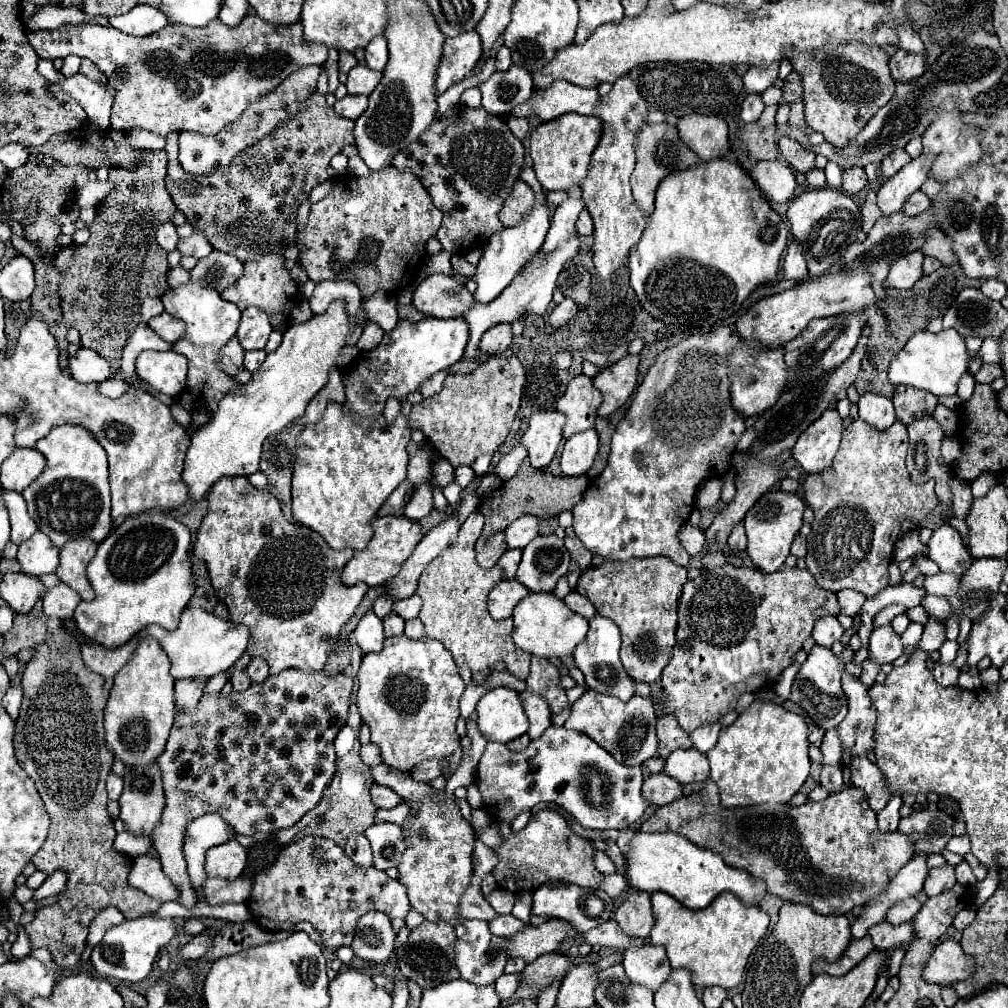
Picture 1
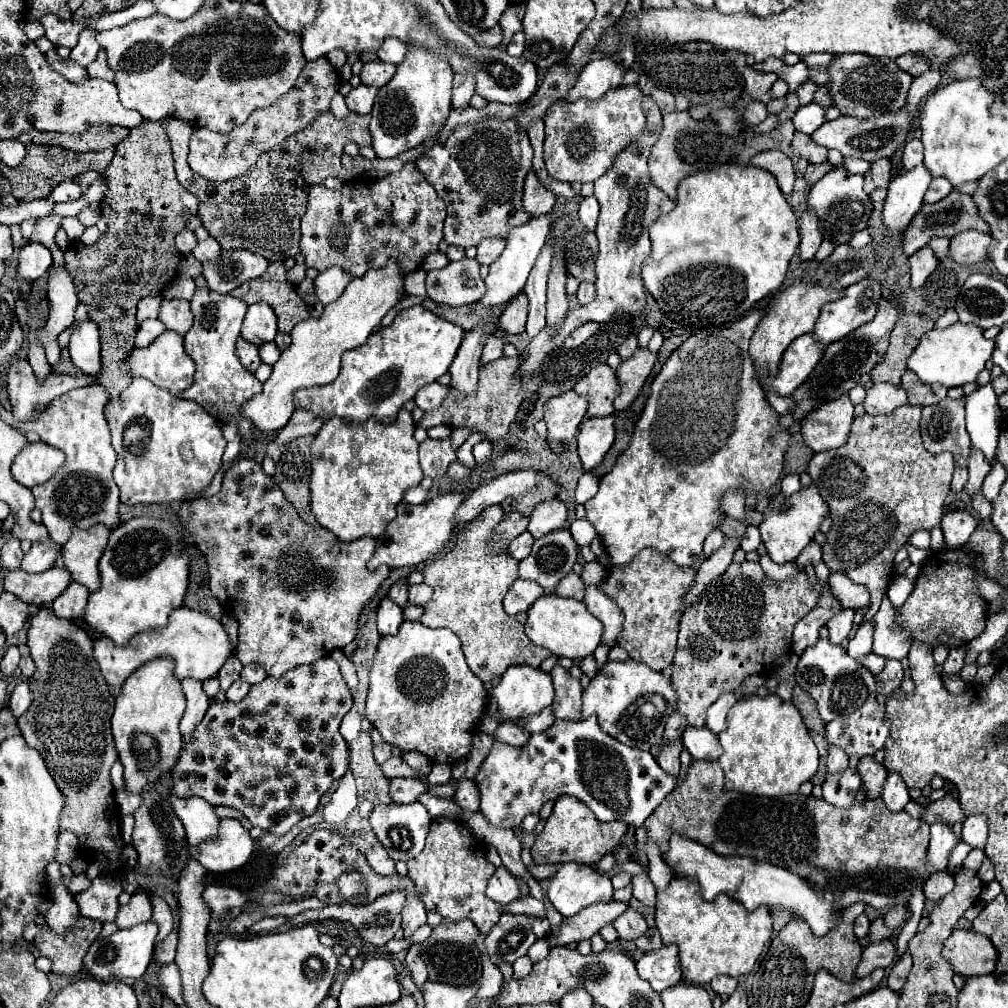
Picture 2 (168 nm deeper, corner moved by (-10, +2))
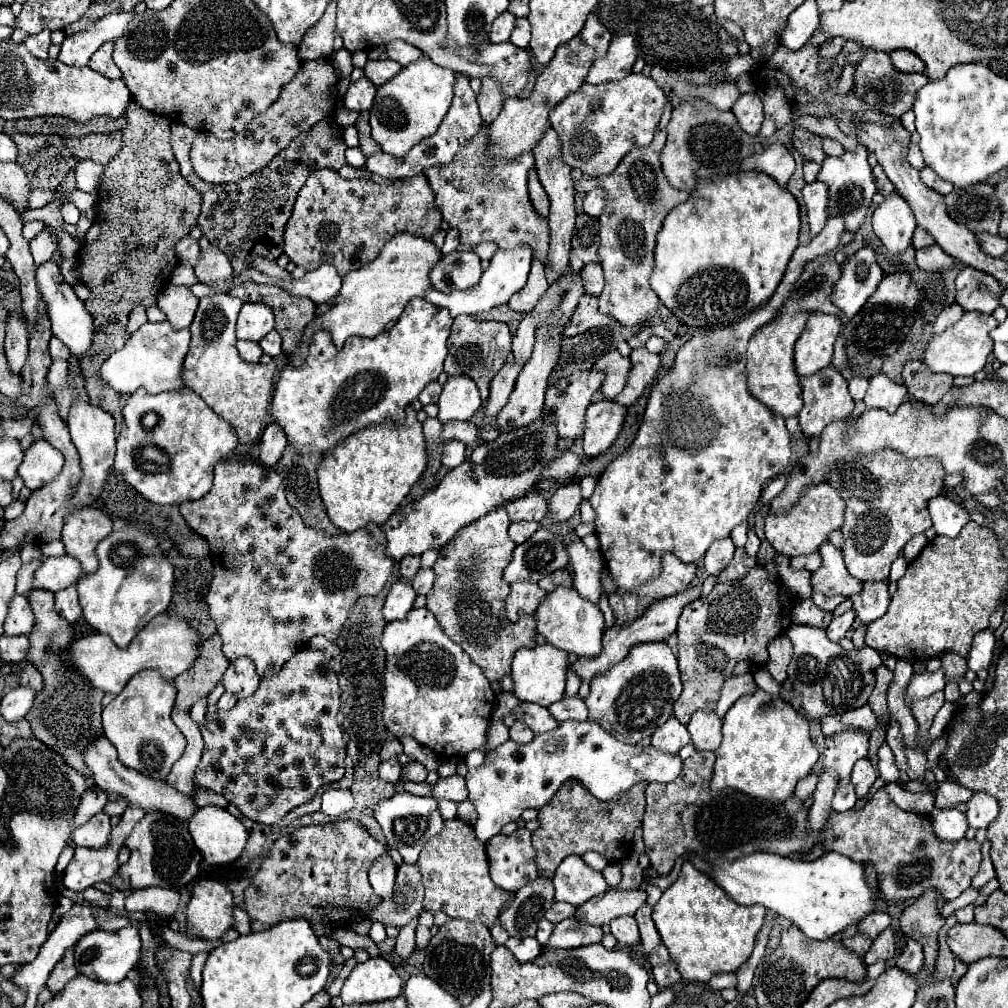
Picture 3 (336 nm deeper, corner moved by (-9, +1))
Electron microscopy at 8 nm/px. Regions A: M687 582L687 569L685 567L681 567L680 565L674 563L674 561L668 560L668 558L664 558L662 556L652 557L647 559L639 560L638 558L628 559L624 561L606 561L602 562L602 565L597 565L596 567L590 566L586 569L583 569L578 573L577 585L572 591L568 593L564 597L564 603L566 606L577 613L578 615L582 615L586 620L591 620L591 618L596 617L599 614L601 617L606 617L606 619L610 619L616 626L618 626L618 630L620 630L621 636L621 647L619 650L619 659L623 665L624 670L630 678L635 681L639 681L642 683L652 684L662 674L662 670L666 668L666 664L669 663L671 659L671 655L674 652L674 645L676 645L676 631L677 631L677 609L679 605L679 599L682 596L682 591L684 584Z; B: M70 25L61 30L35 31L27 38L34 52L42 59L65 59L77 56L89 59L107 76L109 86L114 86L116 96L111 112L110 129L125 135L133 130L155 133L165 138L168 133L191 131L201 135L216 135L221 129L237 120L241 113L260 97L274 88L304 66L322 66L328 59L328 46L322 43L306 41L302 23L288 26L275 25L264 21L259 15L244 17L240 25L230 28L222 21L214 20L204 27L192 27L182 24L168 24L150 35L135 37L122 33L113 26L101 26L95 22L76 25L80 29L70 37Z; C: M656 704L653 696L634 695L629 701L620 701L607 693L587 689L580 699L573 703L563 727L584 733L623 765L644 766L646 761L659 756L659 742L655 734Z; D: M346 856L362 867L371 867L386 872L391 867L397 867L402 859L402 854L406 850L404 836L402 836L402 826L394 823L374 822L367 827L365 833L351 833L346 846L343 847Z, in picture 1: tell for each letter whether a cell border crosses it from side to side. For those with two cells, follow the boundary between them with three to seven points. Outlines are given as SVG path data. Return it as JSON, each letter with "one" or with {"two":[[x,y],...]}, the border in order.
{"A":{"two":[[573,589],[575,592],[581,593],[597,613]]},"B":"one","C":"one","D":{"two":[[363,833],[370,845],[372,865]]}}

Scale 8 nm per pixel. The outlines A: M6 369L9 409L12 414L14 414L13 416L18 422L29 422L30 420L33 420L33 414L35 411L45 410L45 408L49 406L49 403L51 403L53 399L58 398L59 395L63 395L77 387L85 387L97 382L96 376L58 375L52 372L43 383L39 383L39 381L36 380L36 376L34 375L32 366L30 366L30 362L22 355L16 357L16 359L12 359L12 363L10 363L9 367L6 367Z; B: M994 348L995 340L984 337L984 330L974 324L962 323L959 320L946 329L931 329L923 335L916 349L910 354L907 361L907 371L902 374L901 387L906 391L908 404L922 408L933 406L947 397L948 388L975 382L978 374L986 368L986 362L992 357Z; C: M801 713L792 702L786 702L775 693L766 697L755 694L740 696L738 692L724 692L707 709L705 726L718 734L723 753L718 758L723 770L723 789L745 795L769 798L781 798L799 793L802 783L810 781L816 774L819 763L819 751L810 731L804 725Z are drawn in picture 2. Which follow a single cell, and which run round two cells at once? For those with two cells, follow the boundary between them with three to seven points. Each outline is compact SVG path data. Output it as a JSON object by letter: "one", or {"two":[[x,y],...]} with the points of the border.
{"A":"one","B":{"two":[[907,370],[910,369],[923,382],[939,383],[947,388]]},"C":{"two":[[738,696],[727,712],[726,724],[719,734]]}}

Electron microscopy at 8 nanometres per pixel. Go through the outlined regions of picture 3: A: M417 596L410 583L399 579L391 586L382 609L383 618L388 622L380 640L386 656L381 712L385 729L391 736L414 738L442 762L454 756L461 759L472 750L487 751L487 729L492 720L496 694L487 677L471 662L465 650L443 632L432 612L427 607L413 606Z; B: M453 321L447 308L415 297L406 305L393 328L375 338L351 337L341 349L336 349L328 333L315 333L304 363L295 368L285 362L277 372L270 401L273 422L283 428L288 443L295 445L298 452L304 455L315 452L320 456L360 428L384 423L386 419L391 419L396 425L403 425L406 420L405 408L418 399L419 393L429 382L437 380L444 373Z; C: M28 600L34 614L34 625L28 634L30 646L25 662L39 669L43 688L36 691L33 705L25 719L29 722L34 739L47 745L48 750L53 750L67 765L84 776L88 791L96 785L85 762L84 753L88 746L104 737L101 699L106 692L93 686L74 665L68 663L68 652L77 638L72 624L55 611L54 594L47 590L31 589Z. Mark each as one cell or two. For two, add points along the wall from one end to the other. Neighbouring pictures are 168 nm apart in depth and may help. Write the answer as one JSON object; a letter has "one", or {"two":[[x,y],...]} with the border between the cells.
{"A":{"two":[[413,606],[402,619],[388,623]]},"B":"one","C":"one"}

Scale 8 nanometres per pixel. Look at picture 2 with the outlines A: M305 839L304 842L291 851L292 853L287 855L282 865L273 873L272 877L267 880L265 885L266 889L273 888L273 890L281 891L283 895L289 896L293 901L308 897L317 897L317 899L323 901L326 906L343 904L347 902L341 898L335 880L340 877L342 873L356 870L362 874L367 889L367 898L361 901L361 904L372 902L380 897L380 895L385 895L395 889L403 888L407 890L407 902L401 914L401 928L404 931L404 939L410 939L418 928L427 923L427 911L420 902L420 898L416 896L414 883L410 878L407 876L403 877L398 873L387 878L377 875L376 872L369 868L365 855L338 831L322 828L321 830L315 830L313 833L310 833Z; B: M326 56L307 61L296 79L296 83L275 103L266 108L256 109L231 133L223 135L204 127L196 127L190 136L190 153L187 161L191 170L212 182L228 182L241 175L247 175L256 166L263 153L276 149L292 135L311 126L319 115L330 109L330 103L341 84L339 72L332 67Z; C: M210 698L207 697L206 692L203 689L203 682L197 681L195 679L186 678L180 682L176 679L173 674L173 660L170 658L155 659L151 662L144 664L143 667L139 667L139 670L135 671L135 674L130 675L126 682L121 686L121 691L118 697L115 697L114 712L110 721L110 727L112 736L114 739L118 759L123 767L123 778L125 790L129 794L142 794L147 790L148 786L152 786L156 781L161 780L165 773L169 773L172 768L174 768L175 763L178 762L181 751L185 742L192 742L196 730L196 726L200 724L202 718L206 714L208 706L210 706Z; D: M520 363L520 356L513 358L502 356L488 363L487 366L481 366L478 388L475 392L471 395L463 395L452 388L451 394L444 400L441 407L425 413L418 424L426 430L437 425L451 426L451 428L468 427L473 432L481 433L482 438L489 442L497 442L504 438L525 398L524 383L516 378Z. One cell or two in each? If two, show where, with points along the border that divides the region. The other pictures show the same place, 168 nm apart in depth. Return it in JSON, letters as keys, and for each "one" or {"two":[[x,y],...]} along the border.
{"A":"one","B":"one","C":{"two":[[181,682],[184,710],[178,721],[178,730],[184,742]]},"D":"one"}

